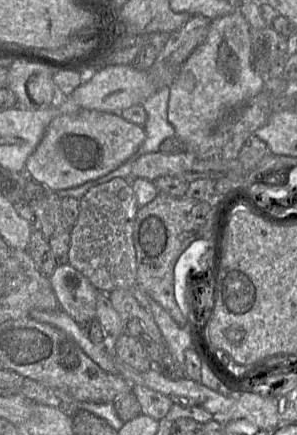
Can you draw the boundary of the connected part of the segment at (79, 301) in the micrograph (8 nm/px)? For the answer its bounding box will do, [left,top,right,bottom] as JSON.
[49,265,99,324]

